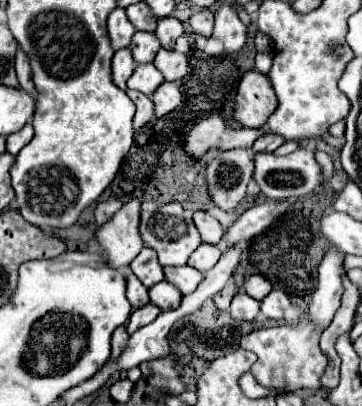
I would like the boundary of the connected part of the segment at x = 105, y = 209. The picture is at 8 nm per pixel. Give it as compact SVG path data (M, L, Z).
M105 200L105 202L99 202L97 208L95 208L95 220L97 220L97 226L105 224L107 220L111 220L111 216L121 208L121 200Z

